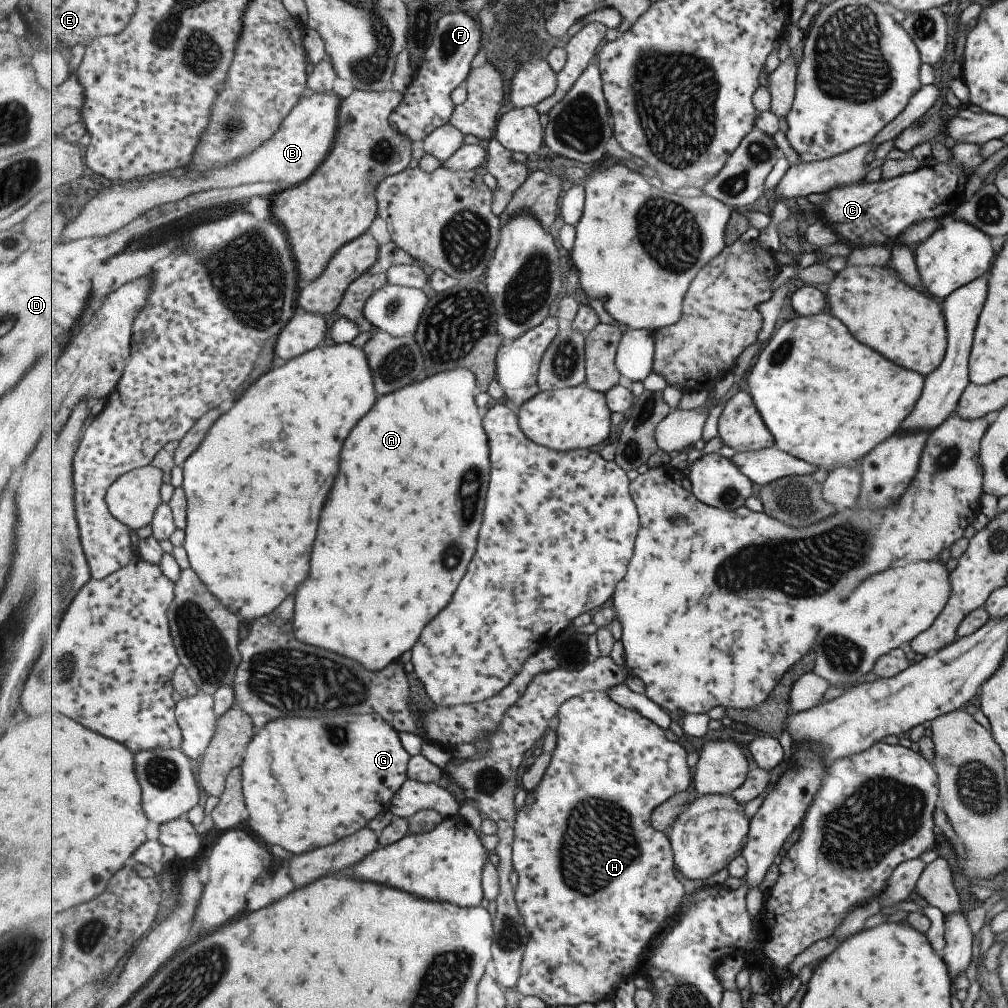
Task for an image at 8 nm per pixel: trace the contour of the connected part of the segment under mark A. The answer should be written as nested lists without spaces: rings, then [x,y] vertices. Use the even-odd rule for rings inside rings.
[[[468,368],[446,370],[431,378],[427,377],[425,382],[415,382],[397,392],[390,392],[380,397],[373,407],[373,414],[369,414],[369,418],[365,418],[365,422],[361,422],[361,426],[353,430],[349,442],[345,442],[345,454],[341,454],[341,478],[337,478],[337,486],[333,486],[333,494],[329,494],[325,514],[321,514],[321,530],[317,534],[317,546],[313,548],[311,580],[299,586],[295,593],[296,610],[292,624],[301,642],[313,646],[317,644],[321,648],[353,658],[371,671],[381,671],[394,661],[398,661],[403,652],[411,651],[420,641],[424,629],[453,601],[460,583],[468,573],[469,564],[475,558],[478,548],[477,538],[479,530],[482,530],[481,524],[492,475],[488,431],[484,428],[485,414],[475,402],[475,396],[479,391],[478,376],[472,370]]]

